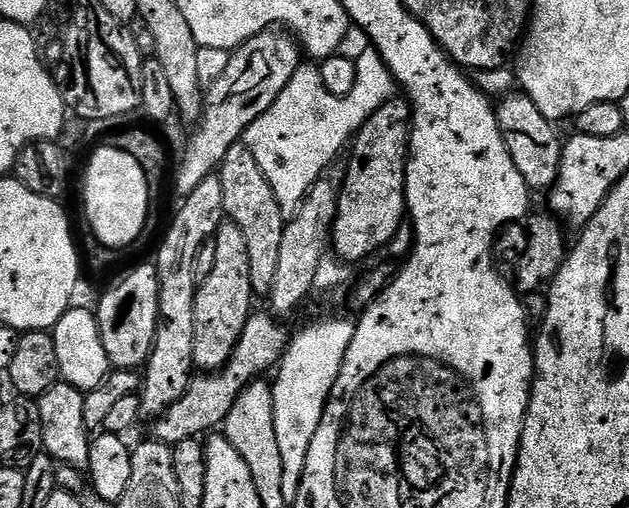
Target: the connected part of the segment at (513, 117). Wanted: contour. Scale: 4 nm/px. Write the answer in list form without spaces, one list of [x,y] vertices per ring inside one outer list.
[[[515,91],[501,98],[497,106],[498,125],[502,129],[502,136],[506,139],[506,146],[512,155],[512,163],[516,163],[516,171],[525,179],[531,190],[549,191],[554,186],[560,171],[563,138],[558,138],[555,122],[549,121],[532,103],[528,94]]]

